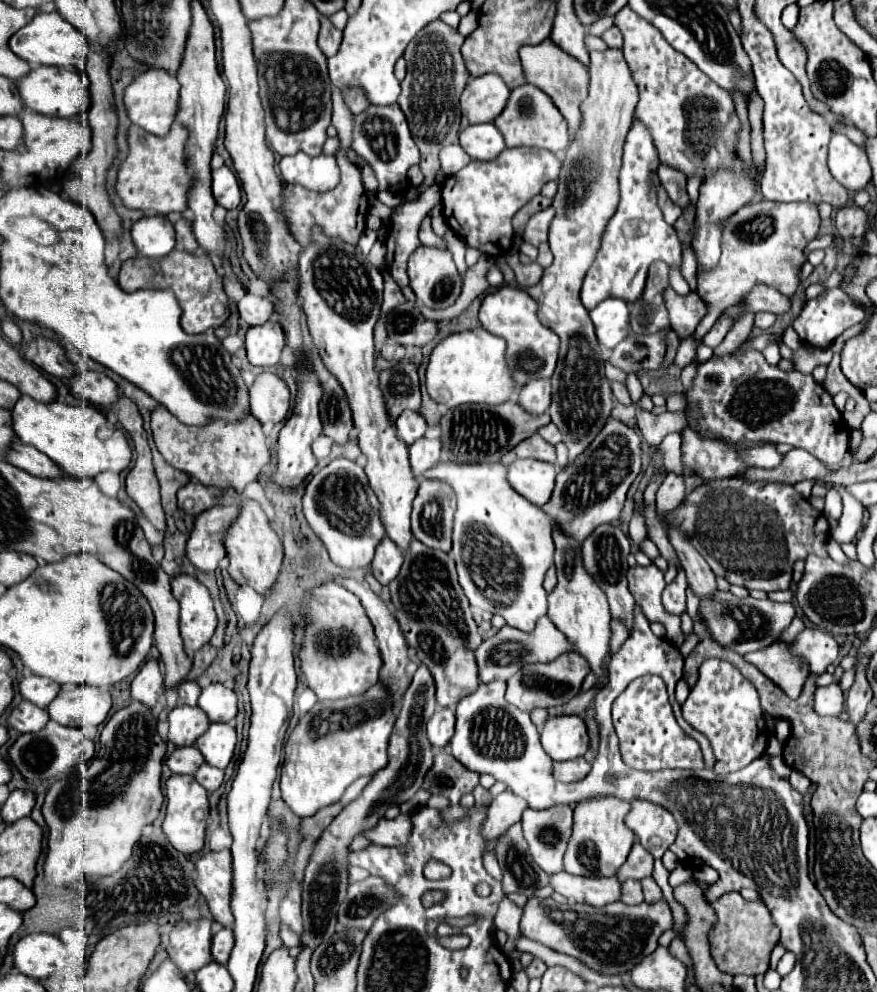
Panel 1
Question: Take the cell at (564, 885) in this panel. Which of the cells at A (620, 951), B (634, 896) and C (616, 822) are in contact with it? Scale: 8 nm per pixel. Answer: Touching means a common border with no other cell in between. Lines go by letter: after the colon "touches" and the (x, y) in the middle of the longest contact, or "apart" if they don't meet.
A: touches (591, 905)
B: touches (621, 890)
C: touches (588, 876)

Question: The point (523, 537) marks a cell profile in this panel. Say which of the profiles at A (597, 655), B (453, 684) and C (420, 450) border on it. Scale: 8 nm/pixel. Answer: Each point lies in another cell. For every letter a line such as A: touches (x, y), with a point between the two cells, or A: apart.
A: touches (553, 545)
B: touches (459, 582)
C: touches (427, 470)

